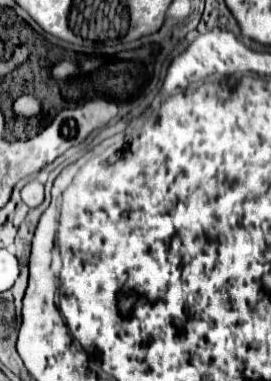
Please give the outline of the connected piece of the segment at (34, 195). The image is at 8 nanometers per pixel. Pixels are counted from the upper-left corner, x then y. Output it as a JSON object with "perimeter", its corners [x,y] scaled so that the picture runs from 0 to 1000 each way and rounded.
{"perimeter":[[[107,475],[107,480],[77,496],[77,517],[85,517],[85,528],[92,528],[114,549],[129,549],[137,538],[159,533],[159,486],[151,486],[144,475]]]}

